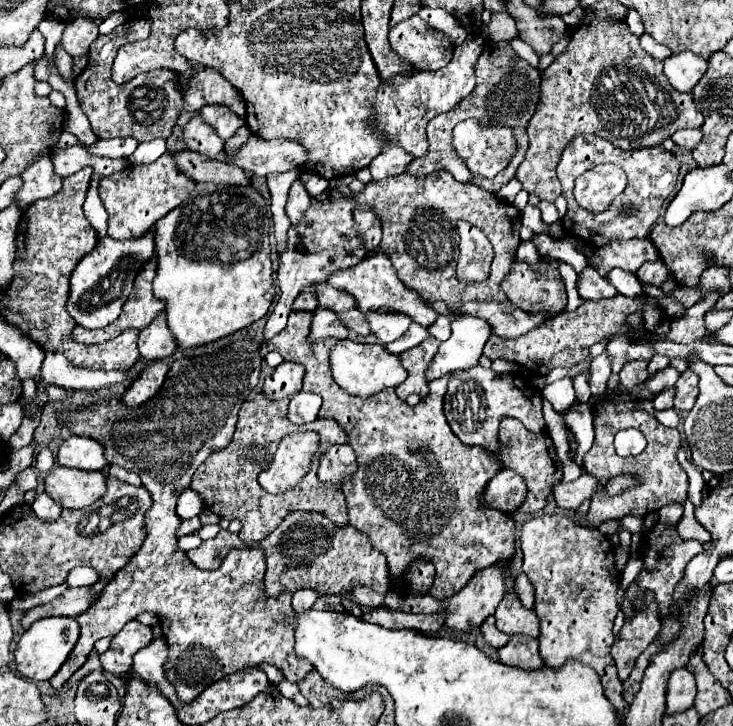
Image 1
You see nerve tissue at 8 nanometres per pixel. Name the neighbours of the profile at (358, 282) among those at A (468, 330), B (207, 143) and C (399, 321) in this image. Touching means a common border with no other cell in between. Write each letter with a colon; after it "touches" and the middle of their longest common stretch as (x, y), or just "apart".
A: touches (434, 308)
B: apart
C: touches (391, 313)

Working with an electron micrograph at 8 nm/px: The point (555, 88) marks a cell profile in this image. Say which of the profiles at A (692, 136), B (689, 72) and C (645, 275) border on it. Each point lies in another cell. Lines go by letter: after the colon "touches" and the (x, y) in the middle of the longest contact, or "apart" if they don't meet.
A: touches (685, 128)
B: touches (669, 81)
C: apart

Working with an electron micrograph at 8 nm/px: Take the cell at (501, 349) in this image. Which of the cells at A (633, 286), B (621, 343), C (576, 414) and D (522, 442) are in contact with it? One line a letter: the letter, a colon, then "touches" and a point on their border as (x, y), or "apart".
A: touches (629, 296)
B: touches (620, 334)
C: apart
D: apart

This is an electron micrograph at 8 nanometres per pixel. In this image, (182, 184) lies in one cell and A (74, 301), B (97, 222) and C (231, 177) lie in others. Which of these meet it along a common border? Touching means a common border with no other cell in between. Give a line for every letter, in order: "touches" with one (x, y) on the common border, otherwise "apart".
A: touches (129, 238)
B: touches (103, 205)
C: touches (179, 170)

